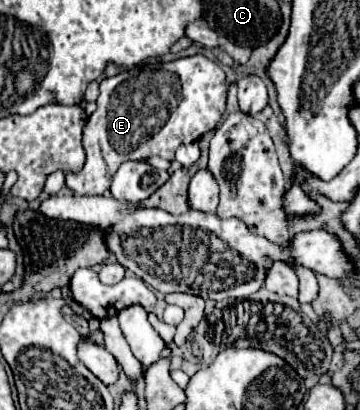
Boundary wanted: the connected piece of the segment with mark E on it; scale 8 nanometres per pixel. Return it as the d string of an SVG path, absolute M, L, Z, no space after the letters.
M196 54L188 58L180 58L176 62L166 62L158 66L146 64L132 70L124 70L112 78L104 78L100 82L100 96L96 100L98 108L90 116L88 124L84 126L84 150L86 150L86 164L80 172L66 174L66 186L76 194L96 196L110 188L112 176L118 166L126 160L142 160L146 156L162 156L164 160L172 162L174 152L186 140L198 140L208 130L216 128L228 98L228 84L226 74L214 60Z

